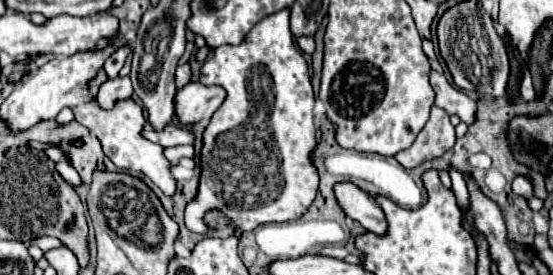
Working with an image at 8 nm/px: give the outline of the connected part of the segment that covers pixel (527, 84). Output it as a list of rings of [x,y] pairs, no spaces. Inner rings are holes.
[[[528,69],[523,73],[522,83],[520,83],[520,95],[524,101],[532,101],[536,97],[536,91],[534,91],[532,76]]]

